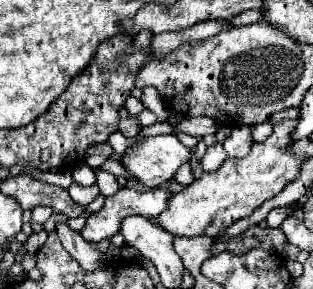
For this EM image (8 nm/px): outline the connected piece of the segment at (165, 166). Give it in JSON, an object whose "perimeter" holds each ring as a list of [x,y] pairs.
{"perimeter":[[[174,134],[154,136],[128,148],[119,161],[142,184],[158,188],[160,184],[172,180],[182,164],[190,162],[190,148]]]}

